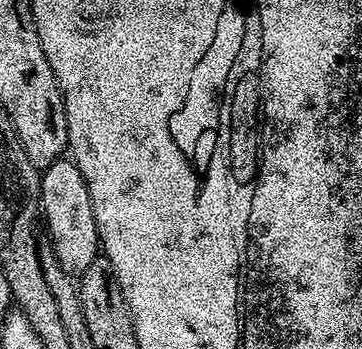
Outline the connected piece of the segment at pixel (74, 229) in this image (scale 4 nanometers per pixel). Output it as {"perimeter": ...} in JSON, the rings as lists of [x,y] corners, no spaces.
{"perimeter":[[[63,156],[53,162],[47,170],[41,171],[42,183],[40,184],[40,214],[44,219],[44,230],[50,233],[48,244],[54,250],[56,260],[60,260],[60,268],[64,272],[81,276],[84,268],[92,264],[92,260],[100,257],[100,243],[98,241],[98,229],[96,228],[96,216],[92,196],[88,196],[88,184],[84,184],[84,176],[78,165],[69,157]]]}

